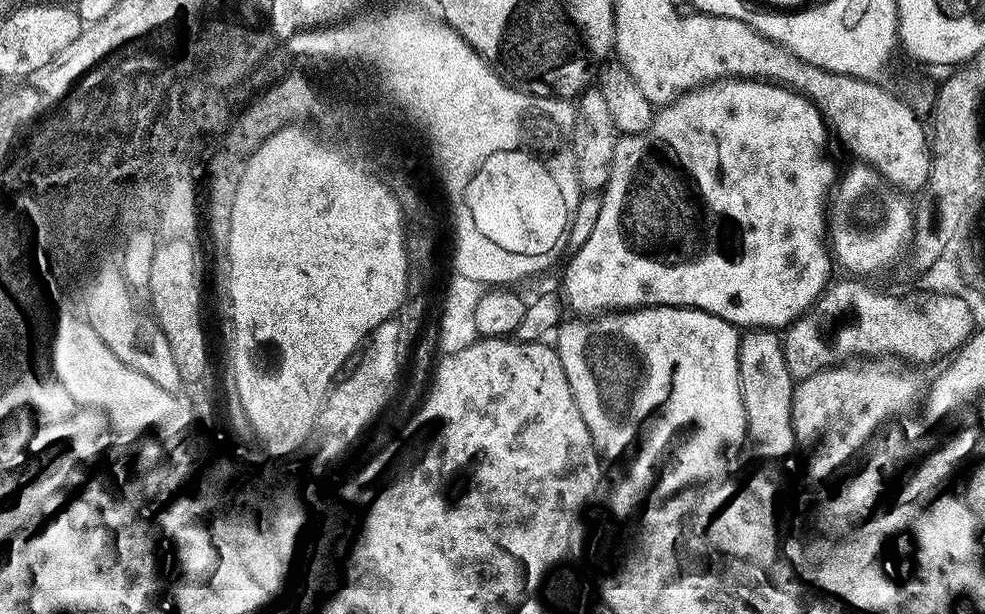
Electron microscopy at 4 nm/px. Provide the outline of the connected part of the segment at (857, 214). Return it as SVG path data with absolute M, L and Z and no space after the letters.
M866 162L855 165L851 179L847 179L847 187L852 192L850 199L838 214L834 214L834 251L847 273L856 276L885 273L906 244L914 218L913 203L909 202L905 191L886 182L882 174Z

